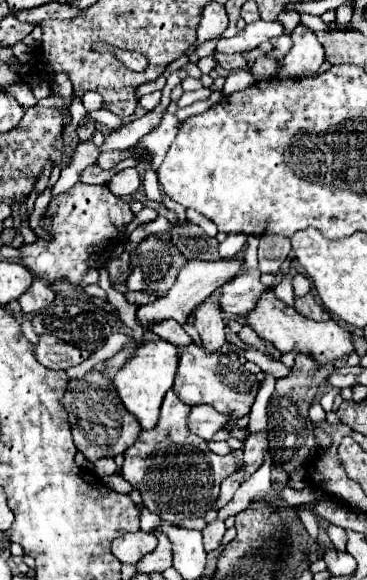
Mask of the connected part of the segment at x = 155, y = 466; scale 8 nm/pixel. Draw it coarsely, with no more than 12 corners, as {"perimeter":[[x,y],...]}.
{"perimeter":[[170,389],[120,475],[170,523],[204,517],[232,453],[200,449]]}

